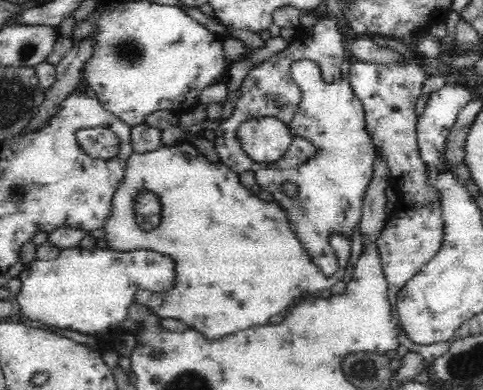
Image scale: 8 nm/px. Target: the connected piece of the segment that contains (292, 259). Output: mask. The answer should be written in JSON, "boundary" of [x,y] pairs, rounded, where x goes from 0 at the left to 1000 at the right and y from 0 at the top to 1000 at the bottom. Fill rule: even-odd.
{"boundary":[[[335,372],[329,382],[277,395],[265,408],[257,456],[238,500],[224,572],[213,582],[219,605],[209,628],[253,646],[317,641],[346,651],[366,679],[366,726],[342,751],[288,744],[280,774],[300,782],[333,815],[375,821],[429,869],[458,869],[466,859],[553,833],[557,818],[586,792],[594,792],[611,762],[636,762],[669,741],[685,741],[708,718],[714,685],[727,654],[727,610],[685,597],[679,608],[692,662],[700,667],[694,703],[673,705],[615,618],[602,590],[596,551],[571,515],[545,518],[534,497],[497,467],[493,444],[460,415],[429,410],[429,397],[412,390],[402,372]],[[292,490],[313,490],[325,500],[337,536],[333,574],[319,590],[300,595],[280,564],[280,510]]]}

